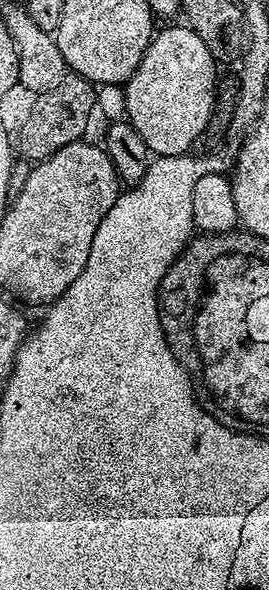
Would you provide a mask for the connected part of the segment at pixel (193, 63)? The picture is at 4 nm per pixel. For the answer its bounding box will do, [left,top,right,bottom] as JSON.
[125,25,217,157]

